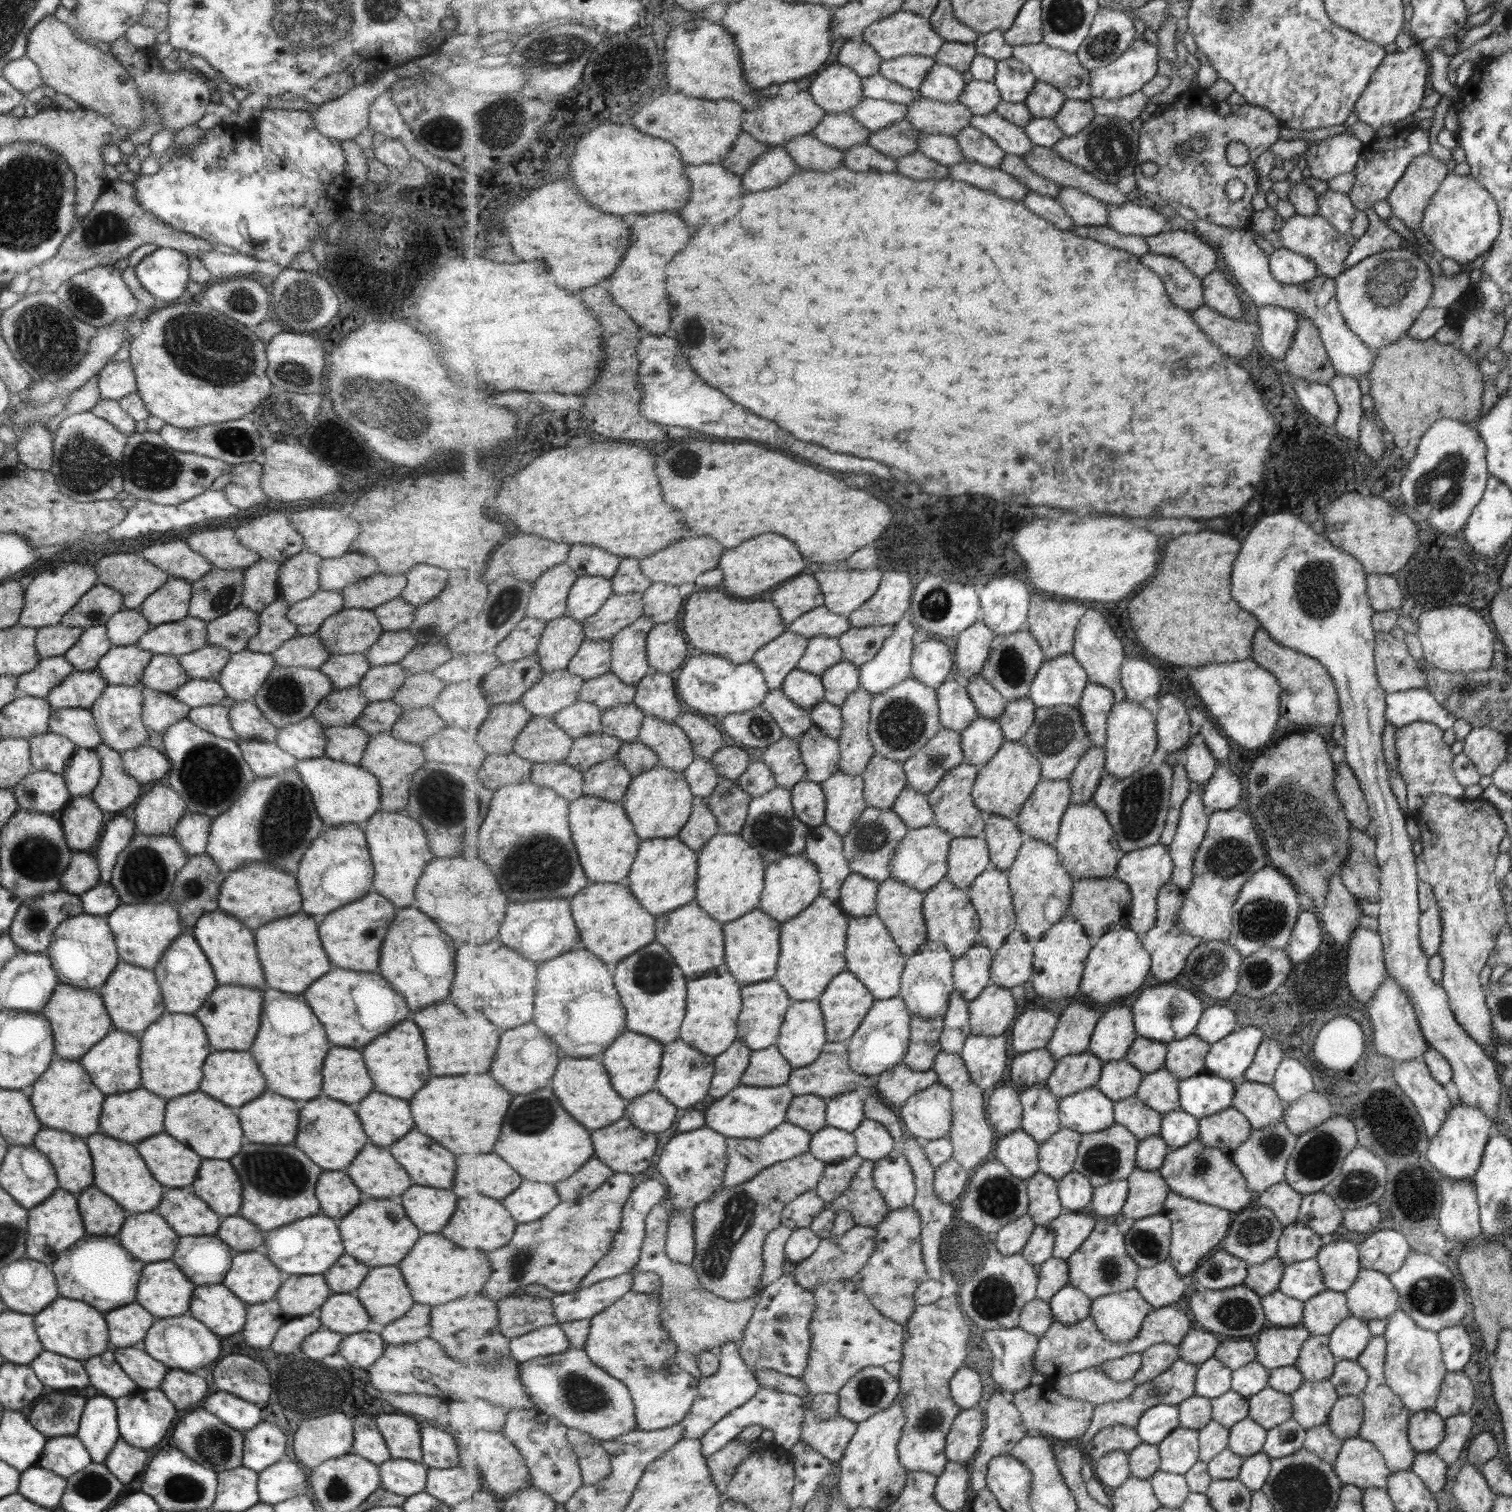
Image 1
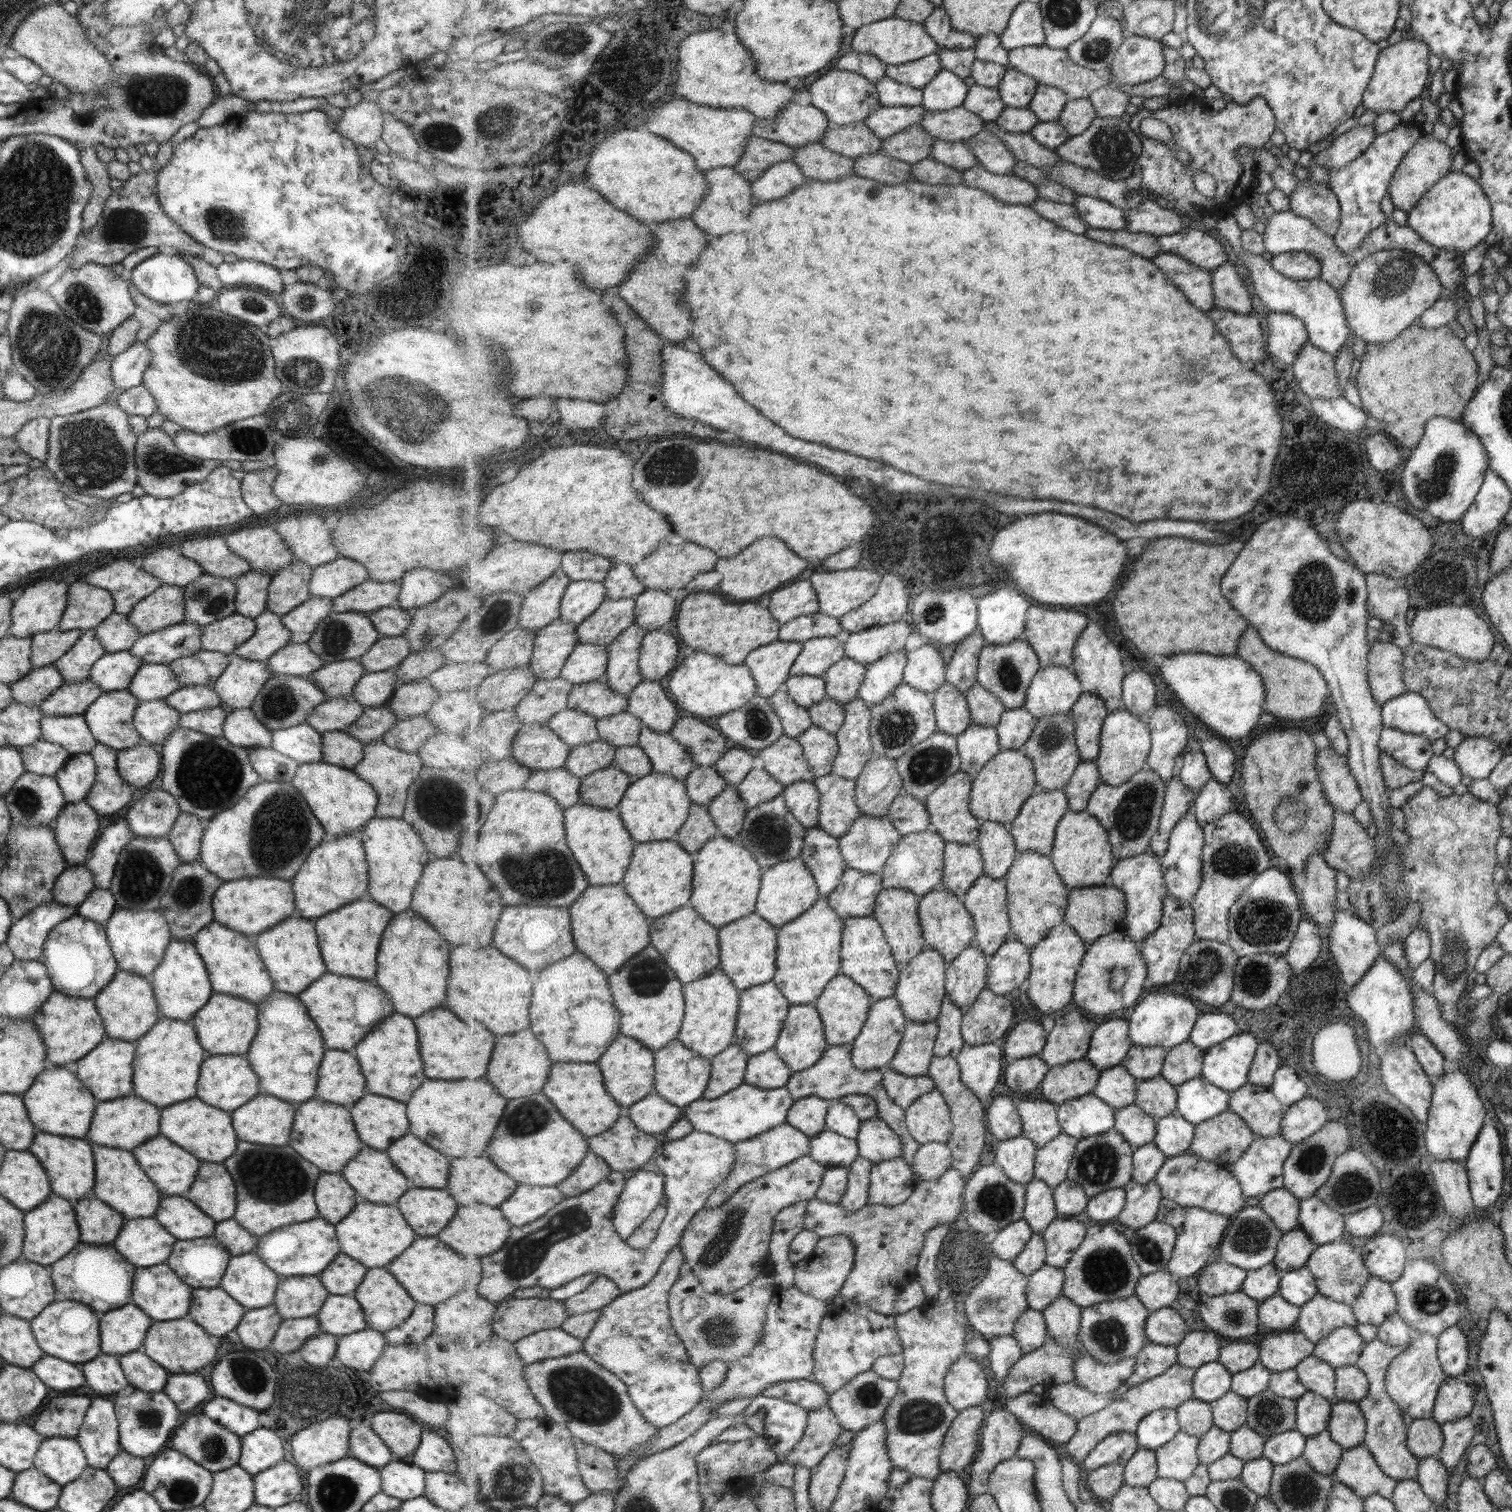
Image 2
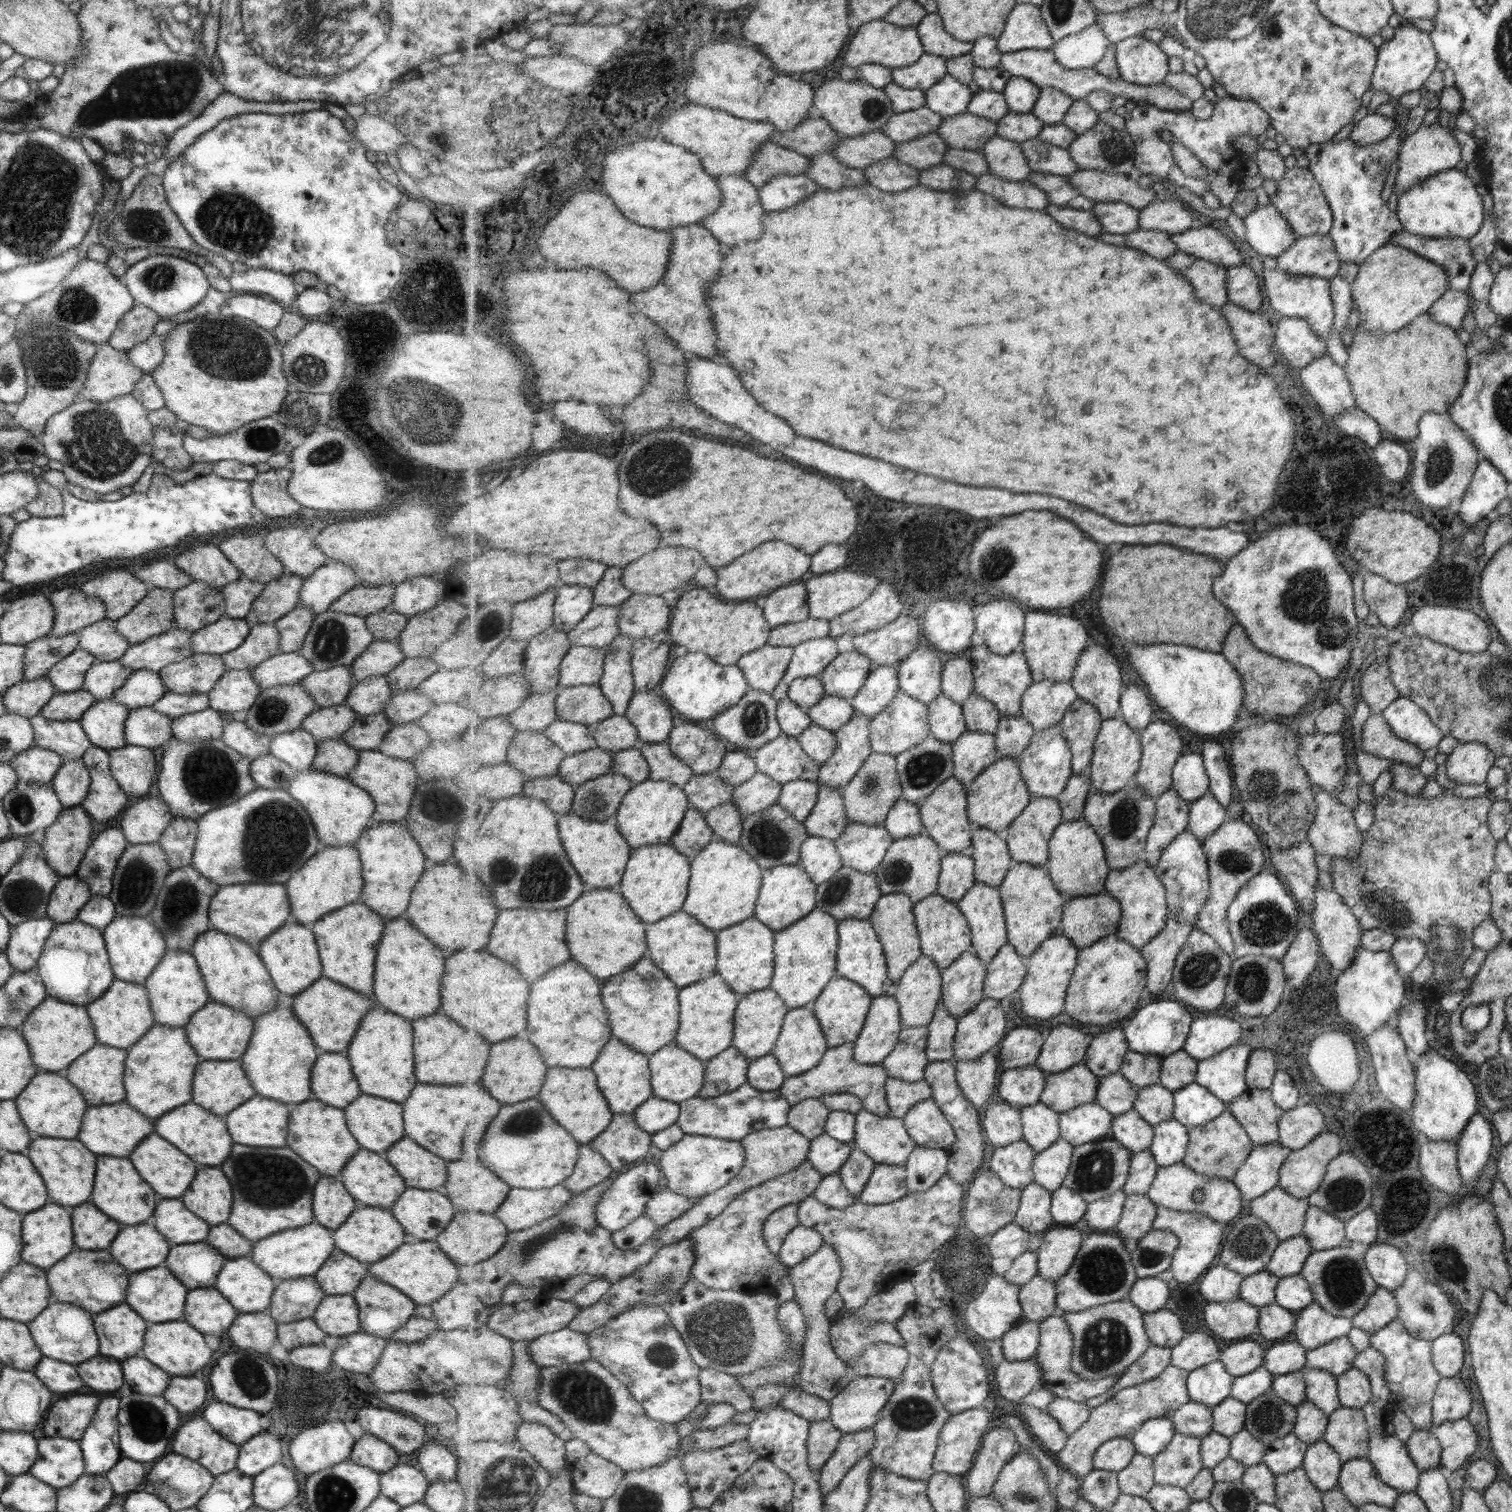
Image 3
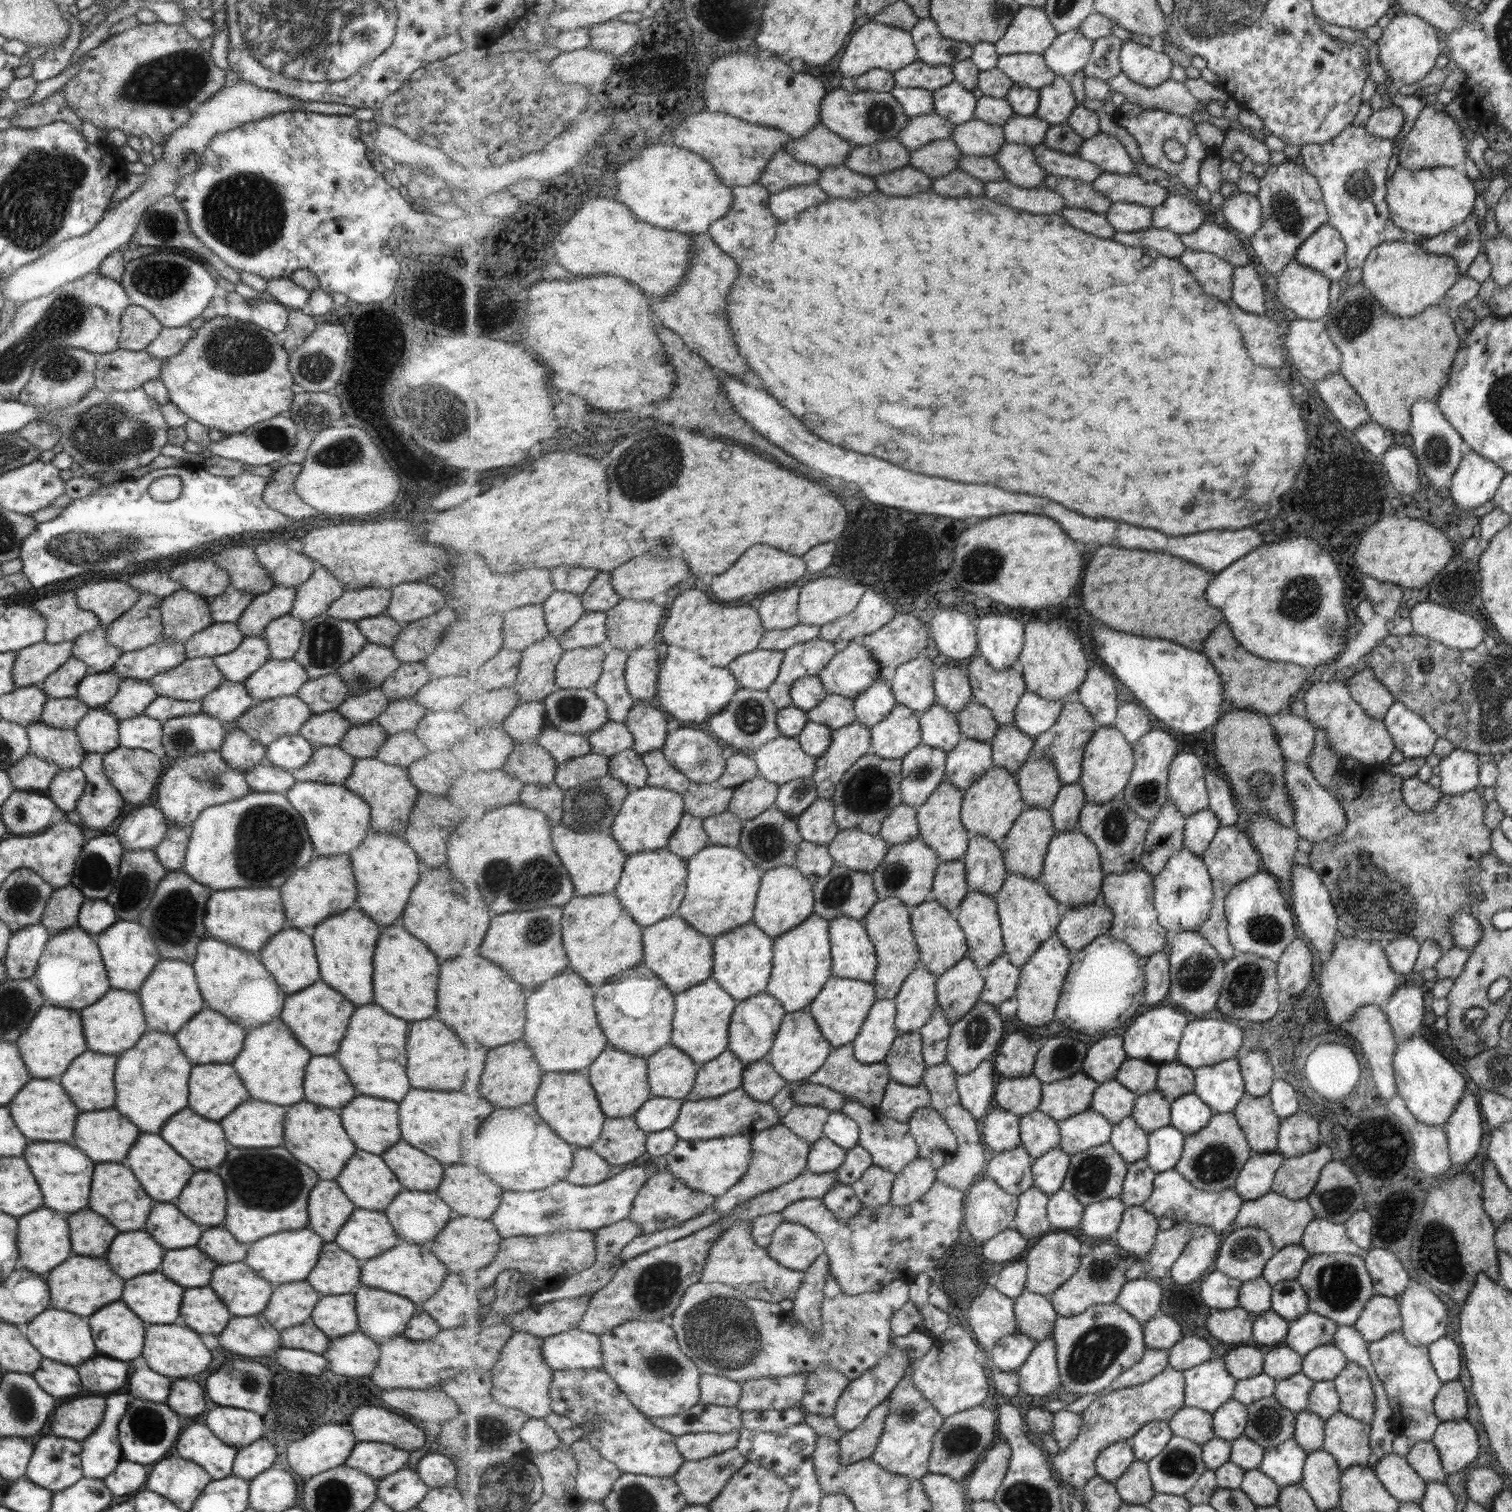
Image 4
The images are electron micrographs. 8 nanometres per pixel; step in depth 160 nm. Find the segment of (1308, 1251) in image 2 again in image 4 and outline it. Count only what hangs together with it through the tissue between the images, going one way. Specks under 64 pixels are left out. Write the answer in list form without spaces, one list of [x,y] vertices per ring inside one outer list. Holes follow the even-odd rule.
[[[1301,1244],[1285,1246],[1276,1251],[1268,1262],[1265,1262],[1260,1277],[1263,1277],[1271,1288],[1281,1280],[1293,1280],[1300,1273],[1301,1266],[1304,1265],[1308,1256],[1308,1252],[1301,1247]]]

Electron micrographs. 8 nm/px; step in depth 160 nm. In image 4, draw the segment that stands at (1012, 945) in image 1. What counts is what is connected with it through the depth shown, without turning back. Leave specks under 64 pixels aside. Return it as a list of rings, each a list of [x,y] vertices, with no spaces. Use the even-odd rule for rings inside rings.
[[[1006,952],[993,961],[985,971],[986,985],[982,1001],[999,1006],[1001,1002],[1016,996],[1020,985],[1022,967],[1015,966]]]

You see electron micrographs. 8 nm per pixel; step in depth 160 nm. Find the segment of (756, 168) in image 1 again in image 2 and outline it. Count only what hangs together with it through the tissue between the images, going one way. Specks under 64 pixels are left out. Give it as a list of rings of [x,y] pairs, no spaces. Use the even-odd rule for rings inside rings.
[[[794,160],[778,162],[758,179],[751,181],[752,196],[756,202],[779,200],[803,186],[808,179]]]

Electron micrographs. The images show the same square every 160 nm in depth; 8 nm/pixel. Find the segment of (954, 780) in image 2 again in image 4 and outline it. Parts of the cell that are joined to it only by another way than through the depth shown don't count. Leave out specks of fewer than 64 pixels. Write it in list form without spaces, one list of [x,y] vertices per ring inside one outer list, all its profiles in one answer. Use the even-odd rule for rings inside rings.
[[[949,781],[944,782],[929,797],[925,805],[917,808],[918,822],[920,824],[920,836],[925,844],[937,851],[941,861],[953,861],[962,858],[971,848],[971,832],[966,829],[962,820],[964,809],[964,793]]]

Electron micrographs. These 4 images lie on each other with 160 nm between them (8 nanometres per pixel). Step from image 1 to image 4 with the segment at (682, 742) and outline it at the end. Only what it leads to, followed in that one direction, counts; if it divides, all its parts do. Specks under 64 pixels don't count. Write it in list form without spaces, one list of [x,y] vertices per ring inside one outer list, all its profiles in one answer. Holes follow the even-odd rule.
[[[653,750],[651,753],[643,755],[642,758],[645,766],[648,767],[649,786],[668,788],[681,795],[685,795],[688,792],[690,785],[692,785],[691,780],[687,775],[681,773],[681,770],[669,763],[663,750]]]

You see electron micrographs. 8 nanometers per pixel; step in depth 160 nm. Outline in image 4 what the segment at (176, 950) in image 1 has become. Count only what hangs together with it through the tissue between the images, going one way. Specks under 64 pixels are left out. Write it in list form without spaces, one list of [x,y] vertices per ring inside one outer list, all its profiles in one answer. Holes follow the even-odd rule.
[[[161,959],[157,961],[136,994],[148,1031],[155,1030],[174,1035],[181,1025],[205,1008],[192,965],[179,962],[179,960]]]

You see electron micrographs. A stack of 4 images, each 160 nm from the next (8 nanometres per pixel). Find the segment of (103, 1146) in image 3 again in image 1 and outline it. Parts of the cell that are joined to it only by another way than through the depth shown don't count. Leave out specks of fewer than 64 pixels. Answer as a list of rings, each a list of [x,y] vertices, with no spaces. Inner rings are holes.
[[[140,1086],[129,1092],[107,1095],[103,1099],[98,1118],[99,1131],[115,1140],[123,1140],[135,1146],[150,1136],[164,1132],[165,1105],[165,1099],[155,1096]]]

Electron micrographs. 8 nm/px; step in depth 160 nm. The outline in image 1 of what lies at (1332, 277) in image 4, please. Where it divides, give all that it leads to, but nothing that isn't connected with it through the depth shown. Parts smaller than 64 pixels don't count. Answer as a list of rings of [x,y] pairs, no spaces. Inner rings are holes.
[[[1283,247],[1268,256],[1268,268],[1281,286],[1295,286],[1317,276],[1315,264],[1310,259]]]

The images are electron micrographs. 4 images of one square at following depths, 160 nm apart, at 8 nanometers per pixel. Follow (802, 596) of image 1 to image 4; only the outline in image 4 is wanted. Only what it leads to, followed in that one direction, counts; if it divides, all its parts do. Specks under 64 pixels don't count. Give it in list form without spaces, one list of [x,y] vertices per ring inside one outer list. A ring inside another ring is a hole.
[[[800,586],[783,588],[769,593],[758,607],[766,631],[790,629],[800,623],[798,606]]]

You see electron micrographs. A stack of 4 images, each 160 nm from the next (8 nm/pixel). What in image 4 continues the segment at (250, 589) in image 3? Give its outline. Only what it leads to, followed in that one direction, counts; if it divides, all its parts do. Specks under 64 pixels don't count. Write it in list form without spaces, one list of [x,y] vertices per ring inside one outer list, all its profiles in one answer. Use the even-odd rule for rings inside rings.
[[[232,586],[227,587],[221,594],[208,602],[211,623],[234,623],[253,597],[254,595],[248,592],[235,590]]]

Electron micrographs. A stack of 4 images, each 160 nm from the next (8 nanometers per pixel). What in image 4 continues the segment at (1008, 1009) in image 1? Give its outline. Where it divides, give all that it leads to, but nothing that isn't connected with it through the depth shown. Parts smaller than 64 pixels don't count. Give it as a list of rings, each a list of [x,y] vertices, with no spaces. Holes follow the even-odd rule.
[[[981,1000],[960,1022],[953,1024],[947,1062],[953,1065],[958,1075],[969,1074],[999,1048],[1003,1036],[1005,1036],[1005,1024],[997,1011],[997,1006]]]

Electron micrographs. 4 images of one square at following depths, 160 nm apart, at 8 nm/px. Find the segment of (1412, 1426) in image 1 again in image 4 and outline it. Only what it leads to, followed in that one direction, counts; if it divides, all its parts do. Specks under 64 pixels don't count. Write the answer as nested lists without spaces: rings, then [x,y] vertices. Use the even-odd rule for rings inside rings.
[[[1431,1441],[1416,1442],[1410,1446],[1404,1458],[1423,1482],[1444,1482],[1446,1480],[1446,1472],[1440,1465],[1439,1455]]]

